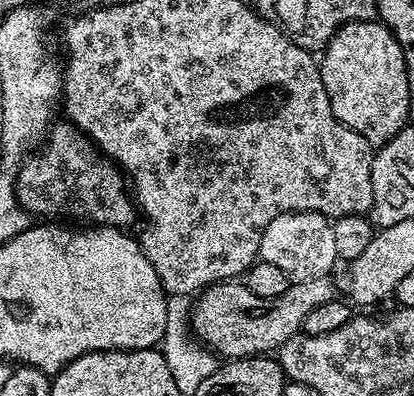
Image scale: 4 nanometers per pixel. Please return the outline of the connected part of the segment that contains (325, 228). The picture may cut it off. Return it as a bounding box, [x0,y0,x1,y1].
[258,212,338,281]

